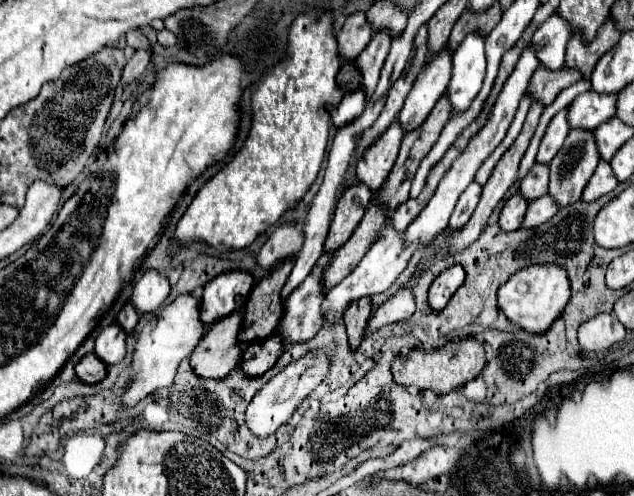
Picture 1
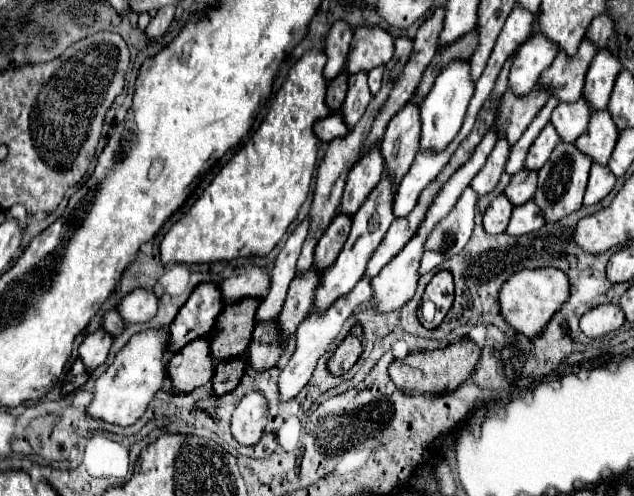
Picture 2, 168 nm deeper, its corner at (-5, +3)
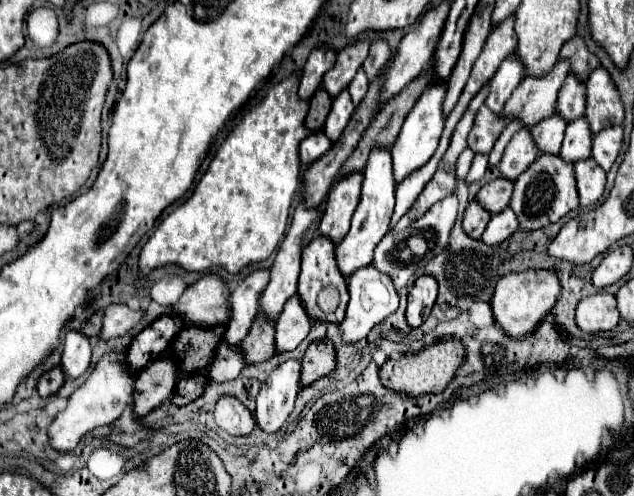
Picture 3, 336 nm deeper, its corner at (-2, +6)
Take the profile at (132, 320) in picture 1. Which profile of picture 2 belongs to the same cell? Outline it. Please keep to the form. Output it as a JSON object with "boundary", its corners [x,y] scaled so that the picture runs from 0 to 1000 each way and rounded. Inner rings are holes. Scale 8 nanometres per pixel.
{"boundary":[[[167,627],[164,647],[161,647],[161,663],[164,663],[167,671],[174,671],[177,679],[180,679],[180,675],[189,675],[189,671],[196,667],[196,647],[192,647],[192,639],[186,635],[186,627]]]}

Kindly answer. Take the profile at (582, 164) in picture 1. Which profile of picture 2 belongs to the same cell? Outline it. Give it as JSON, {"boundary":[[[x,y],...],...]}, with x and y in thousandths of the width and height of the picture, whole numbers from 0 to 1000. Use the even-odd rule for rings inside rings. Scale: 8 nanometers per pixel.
{"boundary":[[[880,288],[871,304],[864,329],[849,345],[849,381],[839,405],[849,413],[861,450],[883,446],[886,438],[912,425],[918,417],[918,397],[927,369],[927,345],[934,337],[934,321],[918,313],[905,288]]]}

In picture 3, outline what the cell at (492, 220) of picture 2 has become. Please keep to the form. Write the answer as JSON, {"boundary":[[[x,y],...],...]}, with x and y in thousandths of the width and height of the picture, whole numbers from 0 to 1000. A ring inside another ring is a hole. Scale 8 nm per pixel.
{"boundary":[[[746,403],[733,423],[730,456],[743,480],[759,480],[771,444],[774,444],[774,427],[768,419],[762,419],[752,403]]]}

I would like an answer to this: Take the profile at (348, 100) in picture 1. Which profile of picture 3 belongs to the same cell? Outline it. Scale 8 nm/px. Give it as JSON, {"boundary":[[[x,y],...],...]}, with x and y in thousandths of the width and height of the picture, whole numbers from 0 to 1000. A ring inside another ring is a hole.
{"boundary":[[[513,262],[491,266],[491,270],[475,286],[475,298],[472,298],[475,327],[478,327],[478,331],[491,331],[491,327],[503,323],[509,310],[516,310],[516,302],[522,302],[522,294],[525,294],[525,286],[522,286],[519,274],[513,270]]]}

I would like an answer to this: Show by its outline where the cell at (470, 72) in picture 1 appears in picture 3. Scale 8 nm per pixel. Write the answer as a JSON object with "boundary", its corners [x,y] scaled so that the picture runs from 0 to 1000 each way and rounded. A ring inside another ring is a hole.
{"boundary":[[[686,165],[674,173],[639,238],[639,250],[620,290],[620,343],[623,343],[623,363],[632,367],[639,355],[645,355],[651,343],[664,339],[667,331],[677,327],[677,319],[686,310],[692,294],[692,278],[702,254],[702,226],[699,226],[699,206],[705,194],[705,165]]]}

